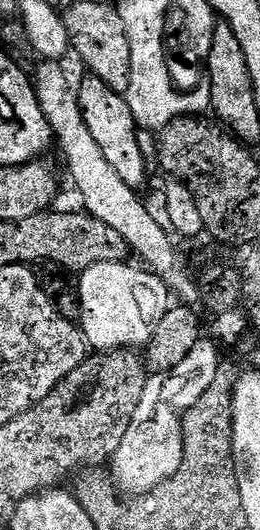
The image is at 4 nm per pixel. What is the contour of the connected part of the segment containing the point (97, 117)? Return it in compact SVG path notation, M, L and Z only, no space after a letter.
M85 76L81 86L76 87L77 102L83 112L83 120L87 128L91 128L91 136L95 144L99 144L99 149L103 151L103 156L107 156L107 164L119 172L119 180L127 184L132 190L140 191L141 185L145 182L145 177L151 173L151 167L145 162L142 149L139 148L137 131L139 129L135 116L131 114L131 108L127 104L125 95L117 94L103 80L92 76Z

